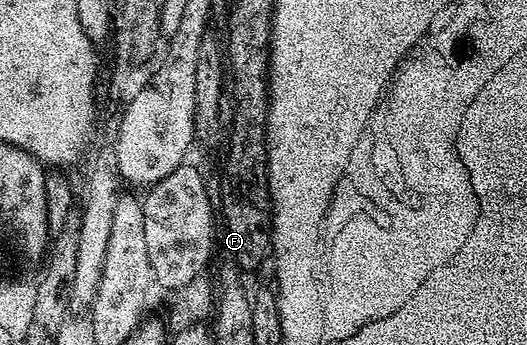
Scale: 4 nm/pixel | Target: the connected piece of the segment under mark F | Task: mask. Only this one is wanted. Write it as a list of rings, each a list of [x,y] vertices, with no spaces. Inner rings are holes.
[[[217,94],[219,100],[216,108],[216,120],[210,128],[200,128],[198,126],[198,112],[194,110],[191,134],[188,136],[187,147],[178,160],[176,166],[162,174],[162,182],[176,174],[182,168],[190,168],[196,172],[200,180],[200,188],[208,206],[208,244],[214,246],[214,254],[208,254],[206,246],[206,256],[202,264],[198,266],[192,281],[192,286],[226,286],[230,281],[237,288],[248,288],[250,294],[250,316],[255,313],[256,297],[259,297],[262,288],[254,286],[252,278],[244,270],[252,266],[252,262],[258,258],[262,244],[264,244],[264,223],[270,219],[270,203],[267,189],[267,165],[264,145],[266,142],[266,125],[268,111],[267,94]]]

